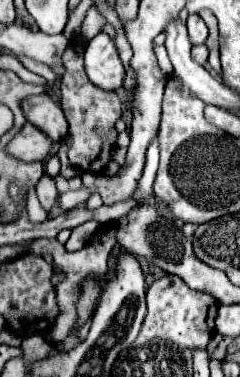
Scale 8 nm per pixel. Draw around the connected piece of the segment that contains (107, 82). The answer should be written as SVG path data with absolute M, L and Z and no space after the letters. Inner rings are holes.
M98 33L88 43L84 51L84 69L90 81L104 91L120 89L126 73L114 47L114 41L104 33Z

